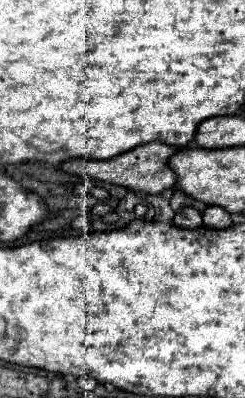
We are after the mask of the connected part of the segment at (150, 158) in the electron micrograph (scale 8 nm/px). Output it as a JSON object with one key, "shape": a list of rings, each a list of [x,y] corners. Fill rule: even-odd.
{"shape":[[[148,142],[142,146],[136,146],[116,158],[110,160],[68,160],[62,164],[62,170],[68,174],[84,174],[90,178],[98,178],[104,182],[112,182],[112,184],[120,184],[132,190],[142,190],[142,192],[150,192],[150,194],[158,194],[164,192],[168,188],[176,186],[176,174],[170,168],[170,158],[182,148],[174,148],[174,146],[164,146],[162,142]]]}

